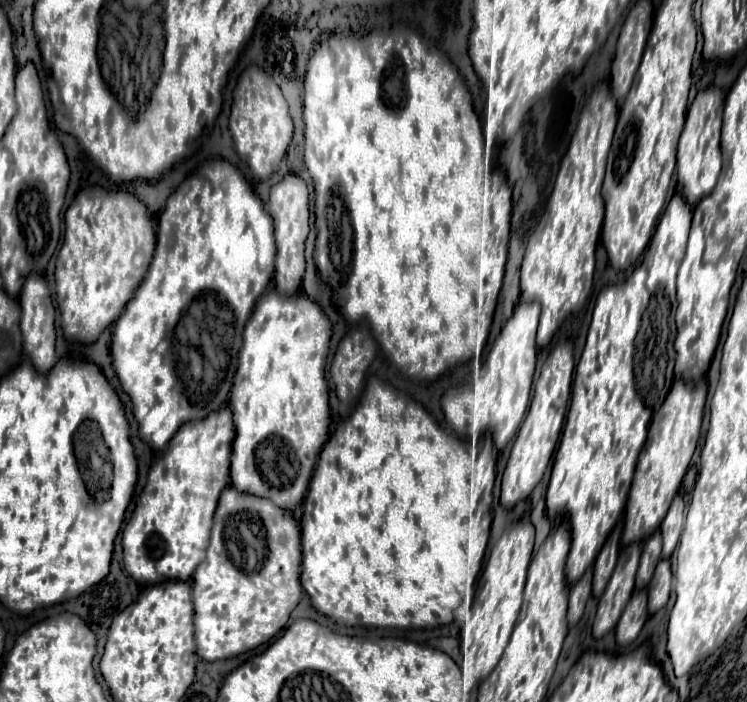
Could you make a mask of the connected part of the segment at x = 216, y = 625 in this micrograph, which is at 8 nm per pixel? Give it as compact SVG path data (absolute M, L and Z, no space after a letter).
M228 485L220 495L214 513L206 557L192 575L192 601L196 611L194 637L198 655L206 661L216 661L268 643L286 625L292 609L300 601L300 561L300 525L294 519L294 513L280 509L272 501L264 501L264 497L252 497L252 493L236 493L236 489Z

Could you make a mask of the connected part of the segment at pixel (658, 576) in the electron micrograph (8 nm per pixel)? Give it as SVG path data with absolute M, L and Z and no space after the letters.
M660 559L654 571L654 577L648 585L648 611L656 613L662 609L670 595L670 583L672 583L672 571L670 571L670 559Z

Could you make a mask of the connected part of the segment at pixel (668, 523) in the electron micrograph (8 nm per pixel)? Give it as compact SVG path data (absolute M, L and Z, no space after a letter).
M676 493L676 497L672 499L672 505L660 525L660 531L662 531L662 539L664 539L664 547L662 547L662 557L670 557L678 539L680 539L680 533L682 533L682 527L684 527L684 501L682 501L682 495Z

